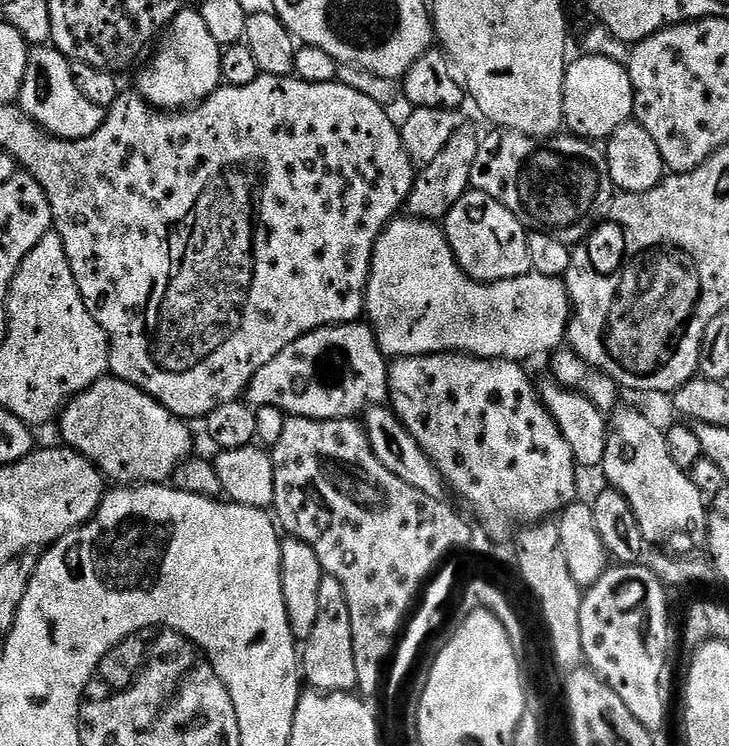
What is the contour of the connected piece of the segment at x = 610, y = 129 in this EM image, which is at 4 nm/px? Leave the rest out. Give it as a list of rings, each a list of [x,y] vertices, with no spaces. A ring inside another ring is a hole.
[[[581,55],[580,60],[573,59],[568,65],[566,74],[564,75],[564,123],[569,133],[575,134],[577,137],[585,140],[591,140],[593,142],[607,141],[609,136],[614,135],[623,124],[629,123],[634,116],[634,86],[630,82],[630,74],[628,73],[625,65],[614,62],[610,58],[602,58],[598,56],[585,56]]]

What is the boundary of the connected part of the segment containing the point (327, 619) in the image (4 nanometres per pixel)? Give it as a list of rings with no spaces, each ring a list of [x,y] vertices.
[[[330,575],[320,582],[321,609],[318,622],[302,648],[302,676],[317,692],[351,693],[358,682],[358,669],[354,666],[354,638],[350,622],[350,606],[344,588]]]

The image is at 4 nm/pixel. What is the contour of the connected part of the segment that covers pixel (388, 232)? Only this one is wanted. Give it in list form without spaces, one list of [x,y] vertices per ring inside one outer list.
[[[400,219],[380,233],[366,293],[366,316],[385,356],[454,352],[481,360],[529,362],[565,343],[574,309],[561,277],[529,274],[482,284],[461,270],[443,227],[430,220]]]

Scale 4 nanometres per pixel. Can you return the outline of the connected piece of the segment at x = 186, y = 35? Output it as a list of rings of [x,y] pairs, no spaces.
[[[181,10],[170,25],[172,41],[140,72],[139,95],[154,108],[188,110],[205,101],[221,87],[222,46],[210,34],[199,11]]]

